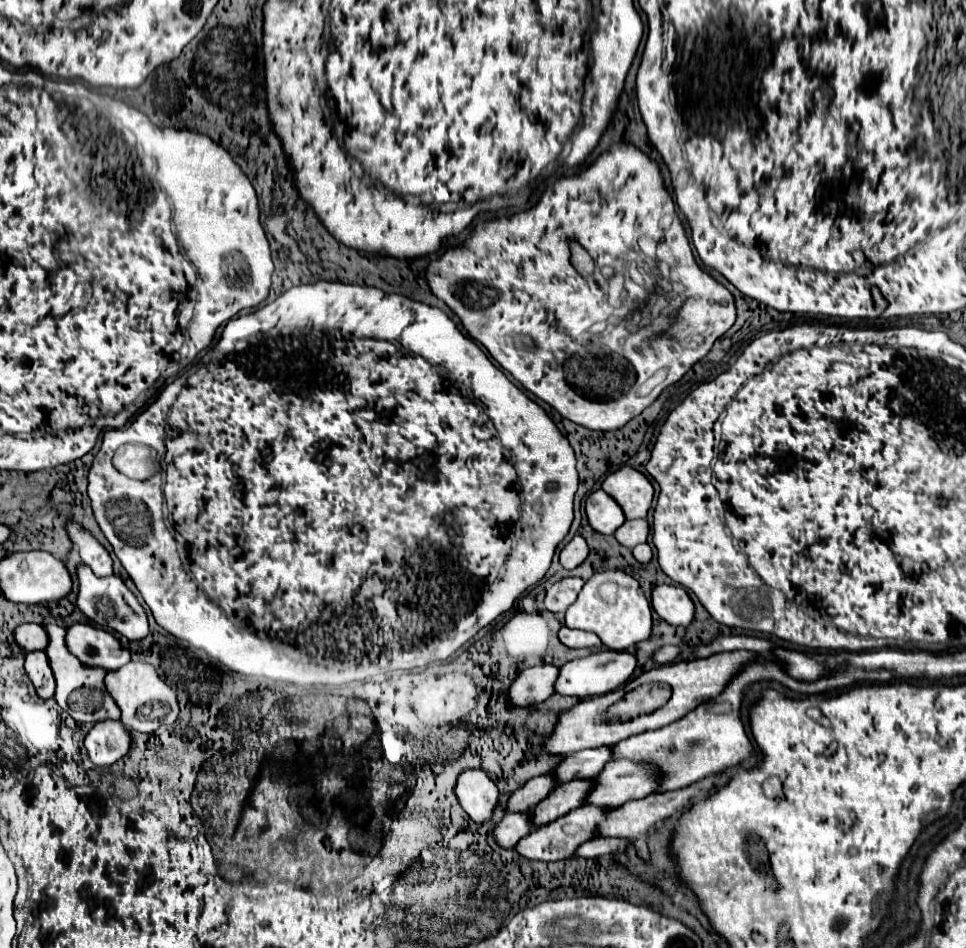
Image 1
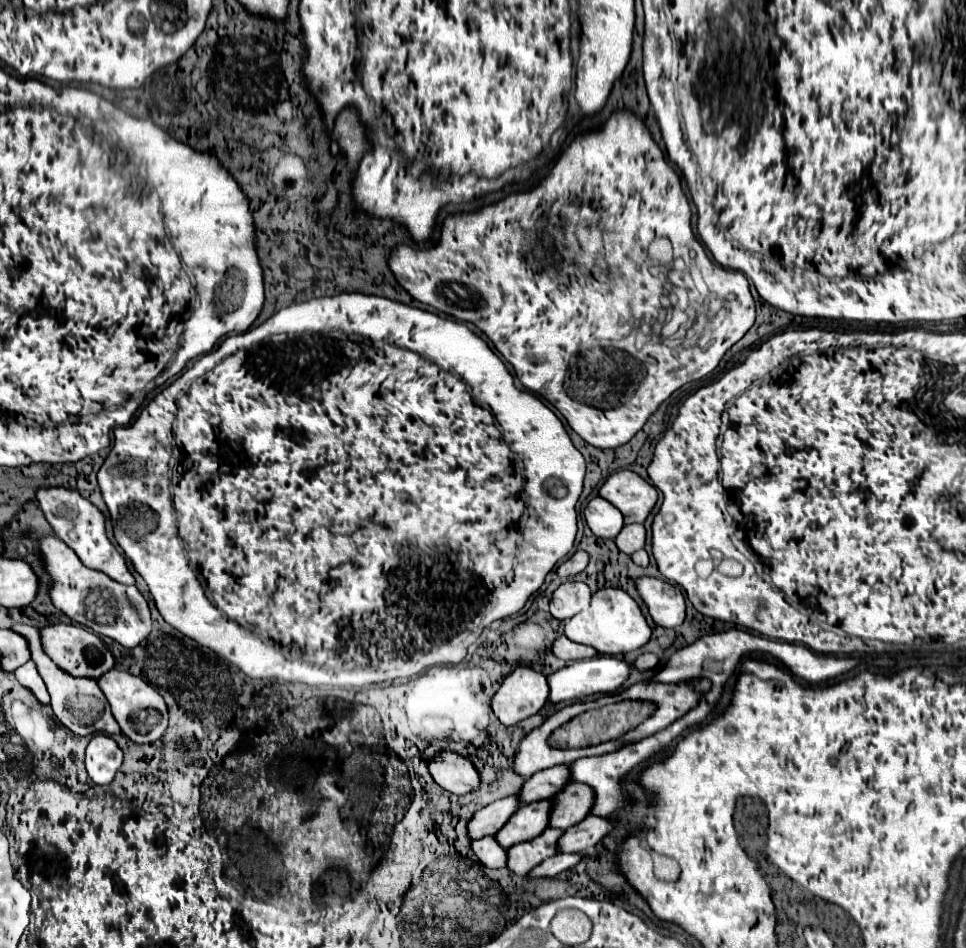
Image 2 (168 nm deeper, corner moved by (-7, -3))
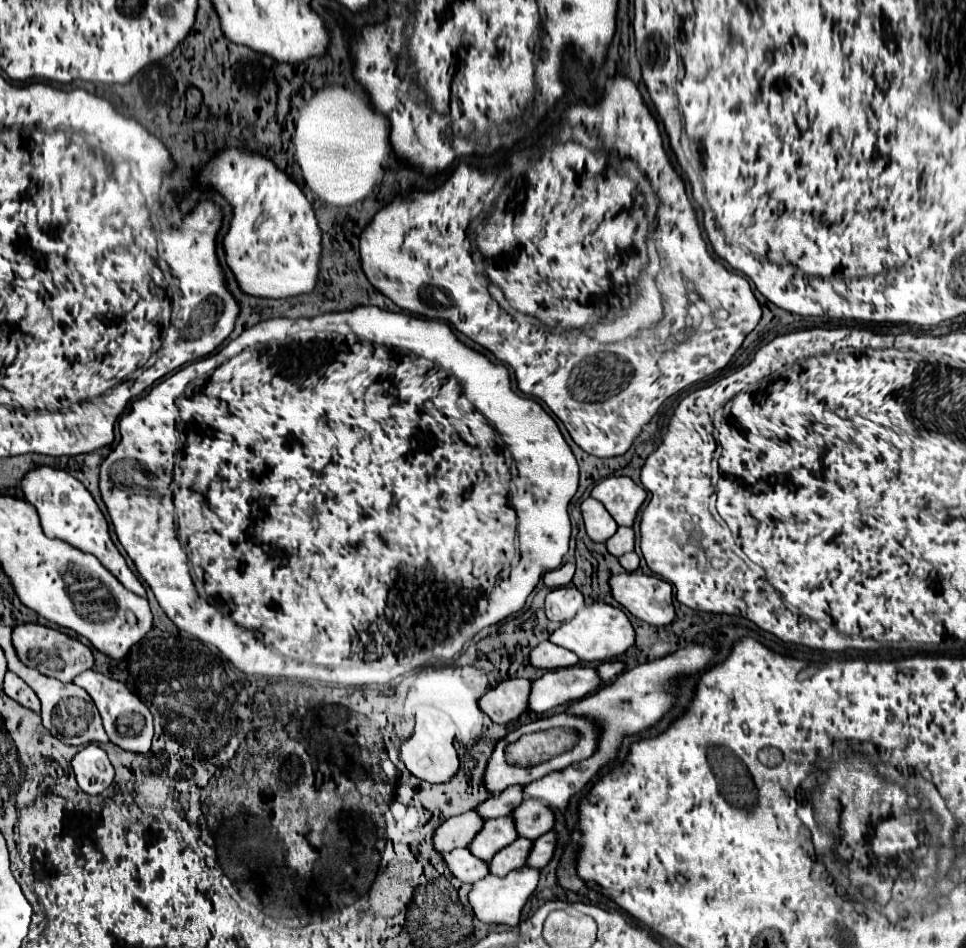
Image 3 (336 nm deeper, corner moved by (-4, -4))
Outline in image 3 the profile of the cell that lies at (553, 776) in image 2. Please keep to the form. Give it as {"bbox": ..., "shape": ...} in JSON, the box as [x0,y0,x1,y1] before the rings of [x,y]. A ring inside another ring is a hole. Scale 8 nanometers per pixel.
{"bbox":[477,785,523,819],"shape":[[[513,785],[509,789],[505,789],[499,795],[489,797],[485,803],[481,803],[477,807],[479,815],[483,819],[495,819],[495,817],[505,817],[513,813],[513,807],[517,807],[517,803],[523,801],[523,785]]]}

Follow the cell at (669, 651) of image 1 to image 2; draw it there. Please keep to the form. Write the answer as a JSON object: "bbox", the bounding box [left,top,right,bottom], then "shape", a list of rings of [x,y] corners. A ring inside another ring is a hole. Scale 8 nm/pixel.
{"bbox":[634,654,658,672],"shape":[[[640,654],[636,660],[634,660],[634,666],[640,670],[640,672],[648,672],[648,670],[654,670],[658,666],[658,658],[654,654]]]}

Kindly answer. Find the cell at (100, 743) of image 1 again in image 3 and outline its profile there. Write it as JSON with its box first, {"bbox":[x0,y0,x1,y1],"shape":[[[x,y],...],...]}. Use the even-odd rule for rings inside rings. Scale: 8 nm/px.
{"bbox":[71,743,115,795],"shape":[[[89,743],[87,747],[83,747],[73,757],[71,765],[79,787],[89,795],[99,795],[101,791],[105,791],[115,777],[115,769],[107,753],[97,743]]]}

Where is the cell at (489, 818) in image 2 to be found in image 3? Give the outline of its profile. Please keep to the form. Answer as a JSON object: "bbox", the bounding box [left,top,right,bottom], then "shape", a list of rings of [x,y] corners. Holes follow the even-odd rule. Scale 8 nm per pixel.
{"bbox":[433,809,485,853],"shape":[[[475,809],[461,813],[457,817],[451,817],[435,831],[433,845],[441,853],[449,853],[457,847],[467,847],[473,841],[473,835],[481,831],[483,823],[485,819],[481,819]]]}

